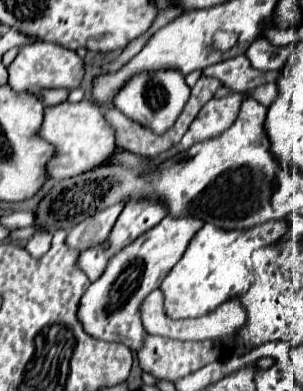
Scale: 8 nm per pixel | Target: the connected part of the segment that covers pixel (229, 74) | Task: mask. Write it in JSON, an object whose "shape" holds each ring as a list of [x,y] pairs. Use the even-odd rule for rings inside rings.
{"shape":[[[243,55],[225,59],[221,63],[209,65],[203,69],[203,75],[213,75],[217,79],[221,79],[221,83],[225,87],[231,87],[233,91],[248,91],[269,82],[277,81],[280,71],[262,72],[251,67],[251,63],[247,59],[243,59]]]}

